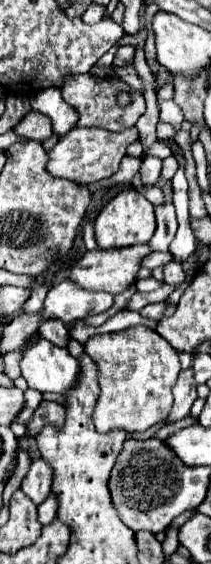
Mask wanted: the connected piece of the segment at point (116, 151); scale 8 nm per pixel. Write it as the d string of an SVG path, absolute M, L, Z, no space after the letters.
M75 127L65 137L61 137L59 143L49 151L47 171L51 175L71 179L75 183L95 183L95 181L107 179L117 171L119 161L123 159L127 151L127 145L133 143L135 139L139 139L139 133L135 127L119 131L119 133L105 131L101 127L85 127L85 129Z

